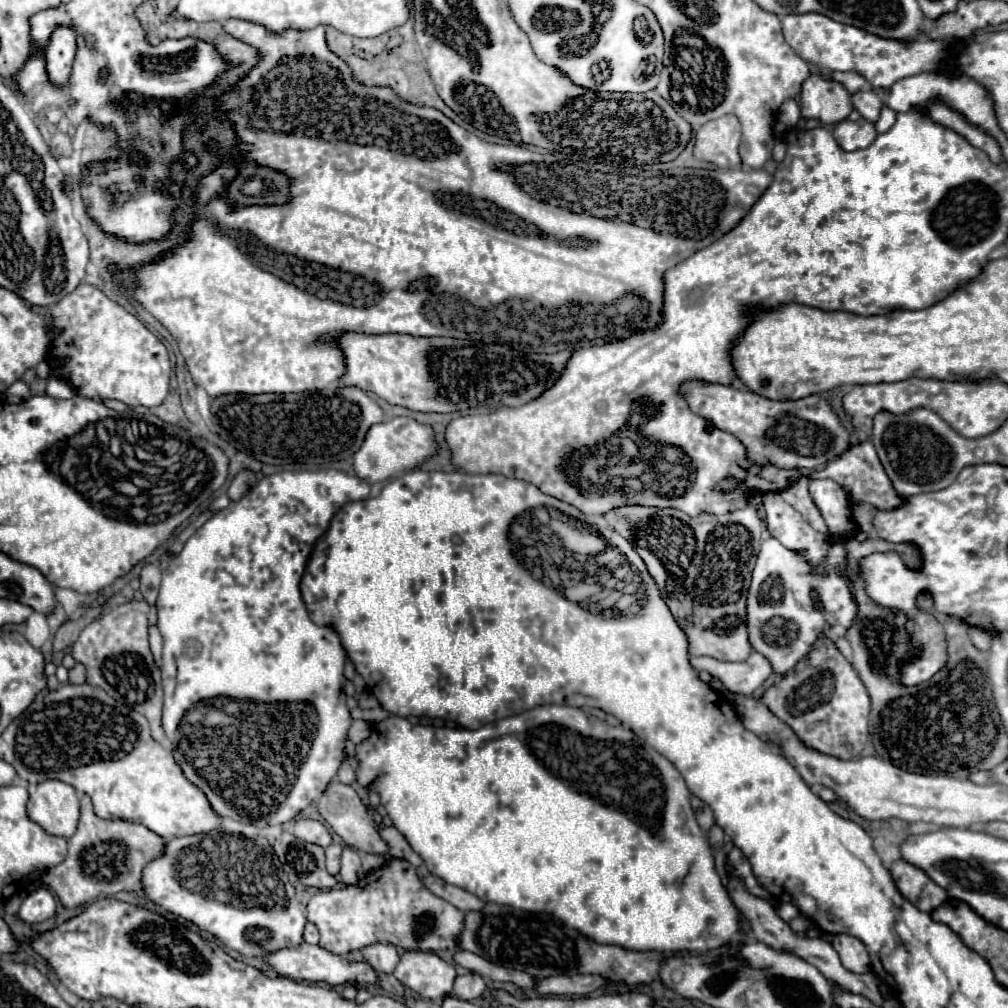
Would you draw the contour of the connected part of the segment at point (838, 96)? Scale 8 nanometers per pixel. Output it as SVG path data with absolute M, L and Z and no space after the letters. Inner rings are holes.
M813 73L801 91L801 115L819 119L823 125L845 121L853 111L851 95L835 81L825 81Z

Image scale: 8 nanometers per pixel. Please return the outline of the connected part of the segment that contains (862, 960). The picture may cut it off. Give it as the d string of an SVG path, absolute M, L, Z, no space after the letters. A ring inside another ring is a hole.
M835 935L831 939L831 945L839 953L841 963L843 963L845 969L849 969L853 973L869 973L871 971L869 953L867 953L865 945L861 945L861 941L857 941L857 937Z

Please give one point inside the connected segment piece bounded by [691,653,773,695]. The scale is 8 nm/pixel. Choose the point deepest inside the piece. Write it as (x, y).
(745, 677)

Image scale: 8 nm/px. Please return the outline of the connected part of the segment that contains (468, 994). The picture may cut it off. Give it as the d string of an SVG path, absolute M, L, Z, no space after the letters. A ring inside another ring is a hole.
M475 973L459 975L453 985L453 993L463 1001L473 1001L481 997L483 991L485 991L485 981L481 975L475 975Z

